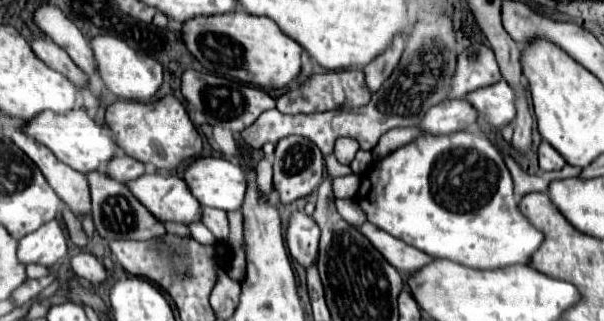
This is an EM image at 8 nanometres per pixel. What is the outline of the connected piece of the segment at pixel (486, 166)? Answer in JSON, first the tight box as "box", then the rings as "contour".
{"box":[356,132,544,268],"contour":[[[454,132],[446,136],[420,136],[406,146],[378,160],[360,182],[356,202],[368,220],[404,240],[406,244],[430,254],[460,262],[470,268],[504,268],[514,264],[532,266],[532,256],[540,250],[544,234],[520,212],[514,198],[514,182],[498,148],[484,136],[472,132]]]}

